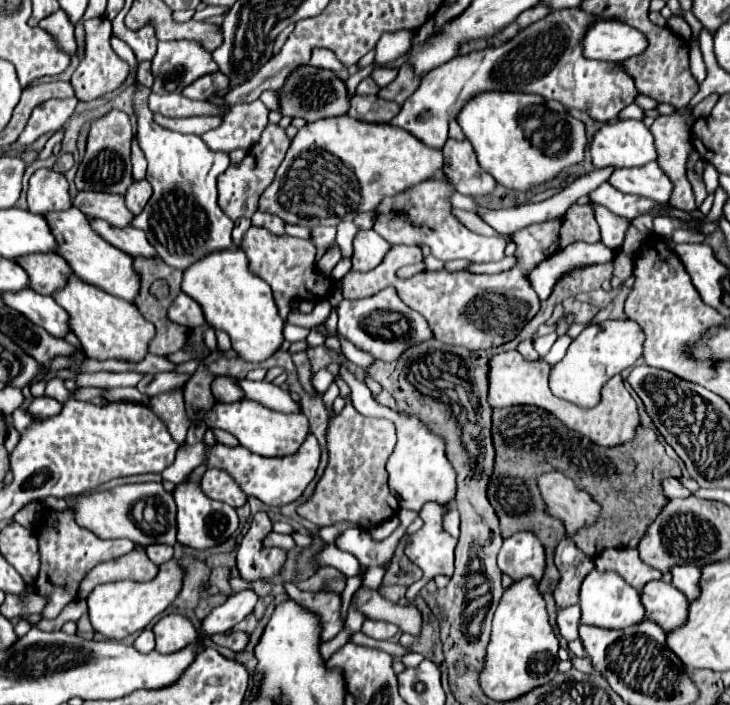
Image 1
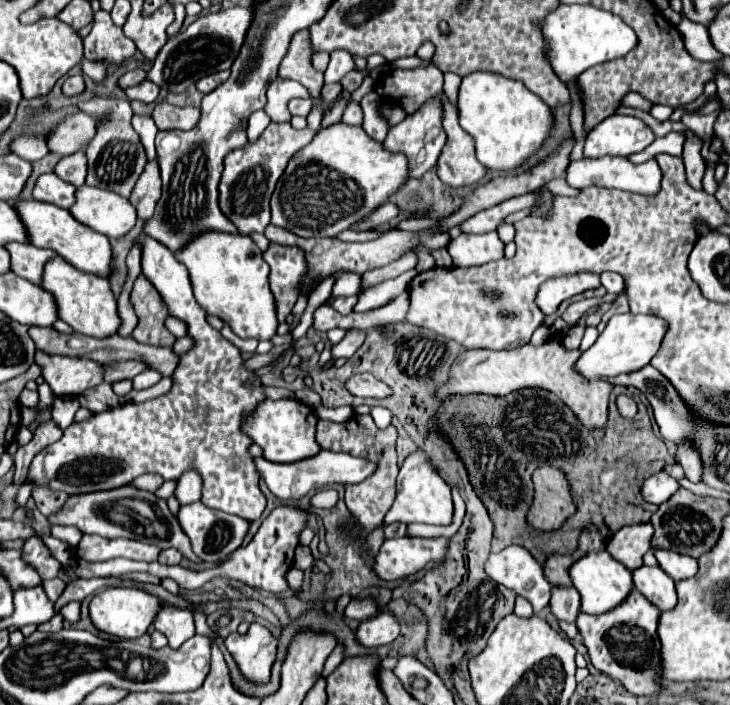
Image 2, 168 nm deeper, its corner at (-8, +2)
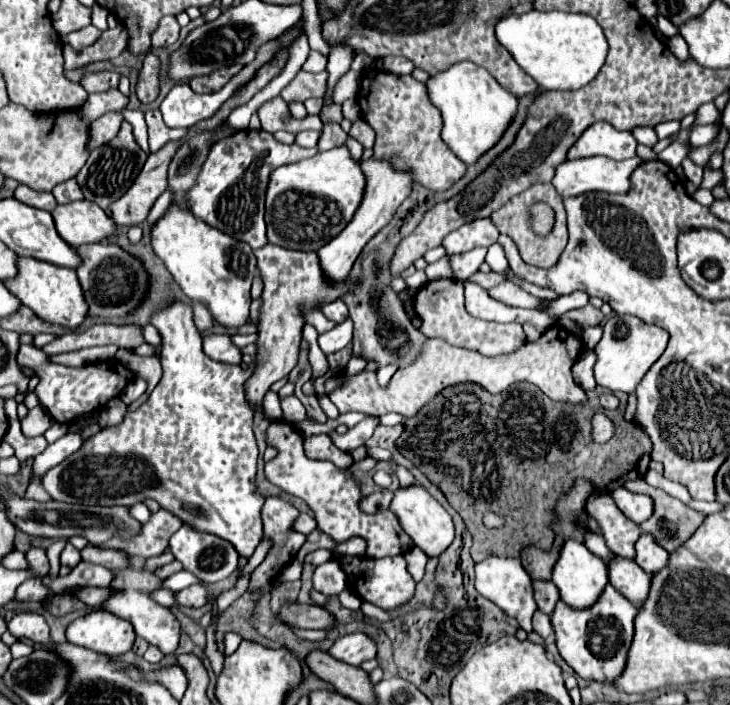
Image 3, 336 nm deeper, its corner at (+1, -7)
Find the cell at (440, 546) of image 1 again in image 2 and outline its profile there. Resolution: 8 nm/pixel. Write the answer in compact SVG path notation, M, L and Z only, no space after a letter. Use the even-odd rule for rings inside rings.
M400 537L386 539L376 559L376 573L384 581L404 579L426 567L428 563L442 563L450 547L448 537L424 539L424 537Z

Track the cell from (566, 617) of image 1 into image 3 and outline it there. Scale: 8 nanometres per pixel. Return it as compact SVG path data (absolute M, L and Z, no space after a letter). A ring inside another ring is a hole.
M533 580L533 596L535 596L537 608L545 614L551 614L559 600L557 586L551 580Z

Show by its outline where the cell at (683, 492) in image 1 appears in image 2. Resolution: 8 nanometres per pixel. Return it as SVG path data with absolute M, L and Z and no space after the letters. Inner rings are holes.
M660 471L652 477L648 477L642 485L642 493L644 493L644 499L650 501L650 503L664 503L666 499L670 499L676 491L680 489L680 483L676 479L672 479L668 473Z

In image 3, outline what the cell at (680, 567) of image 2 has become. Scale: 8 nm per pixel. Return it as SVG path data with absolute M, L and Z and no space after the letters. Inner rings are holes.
M641 532L639 540L635 544L635 550L637 550L635 560L647 574L659 572L669 560L669 552L663 546L659 546L655 536L649 534L649 532Z

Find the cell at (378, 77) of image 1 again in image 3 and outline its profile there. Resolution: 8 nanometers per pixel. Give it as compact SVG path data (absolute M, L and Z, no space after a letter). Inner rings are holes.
M369 70L363 74L361 92L357 94L363 120L375 130L373 158L389 160L397 172L407 172L413 182L443 192L451 188L467 170L467 166L441 140L441 116L429 104L425 86L413 76L399 76L385 70Z

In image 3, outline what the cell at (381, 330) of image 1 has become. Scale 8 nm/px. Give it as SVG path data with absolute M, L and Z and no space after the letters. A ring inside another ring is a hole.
M339 298L339 300L335 300L335 302L329 302L329 304L323 304L323 314L329 318L329 320L333 320L333 322L343 322L345 320L345 312L347 312L347 306L345 306L345 302Z

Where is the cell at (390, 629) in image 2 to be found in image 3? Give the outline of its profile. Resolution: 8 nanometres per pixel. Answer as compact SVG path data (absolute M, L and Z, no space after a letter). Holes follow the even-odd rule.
M355 632L355 634L347 634L347 636L339 638L339 640L329 648L329 654L331 654L335 660L341 660L341 662L345 662L345 664L359 666L361 662L375 658L377 648L375 648L375 644L373 644L371 638L367 638L367 636L361 634L361 632Z

